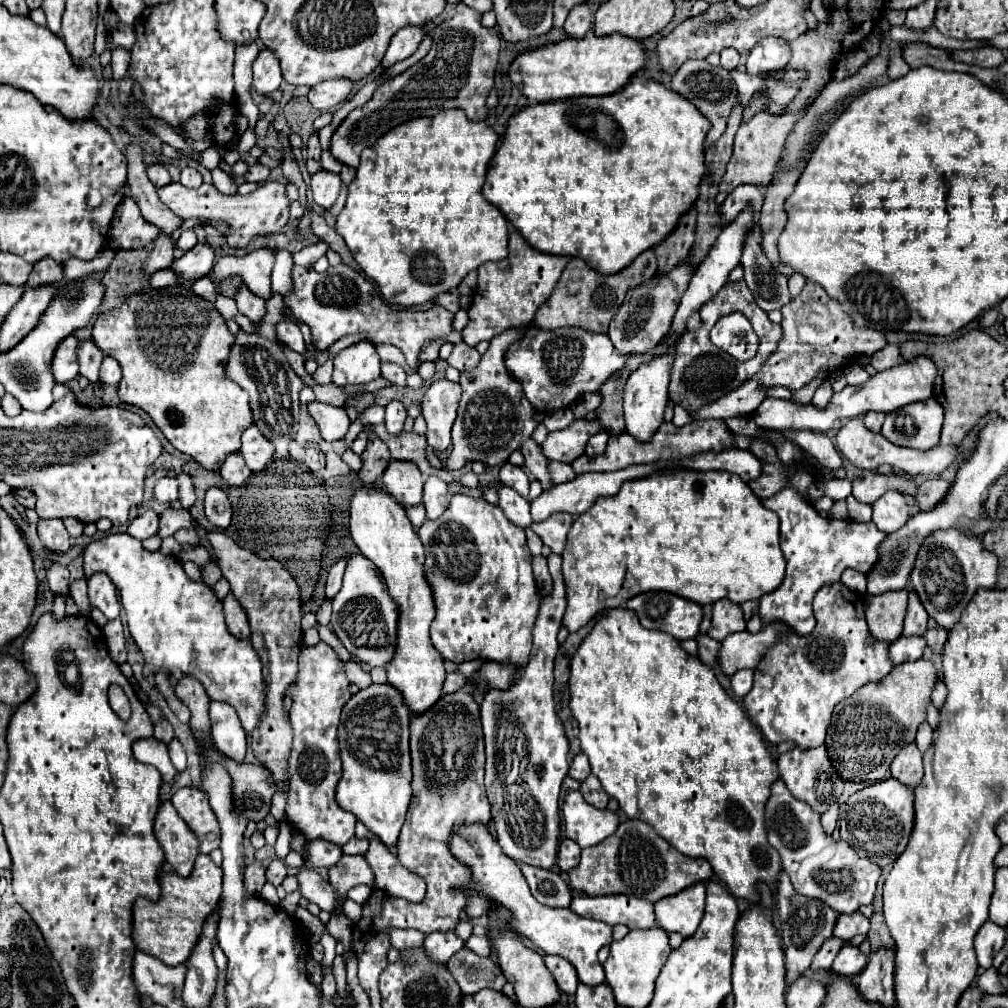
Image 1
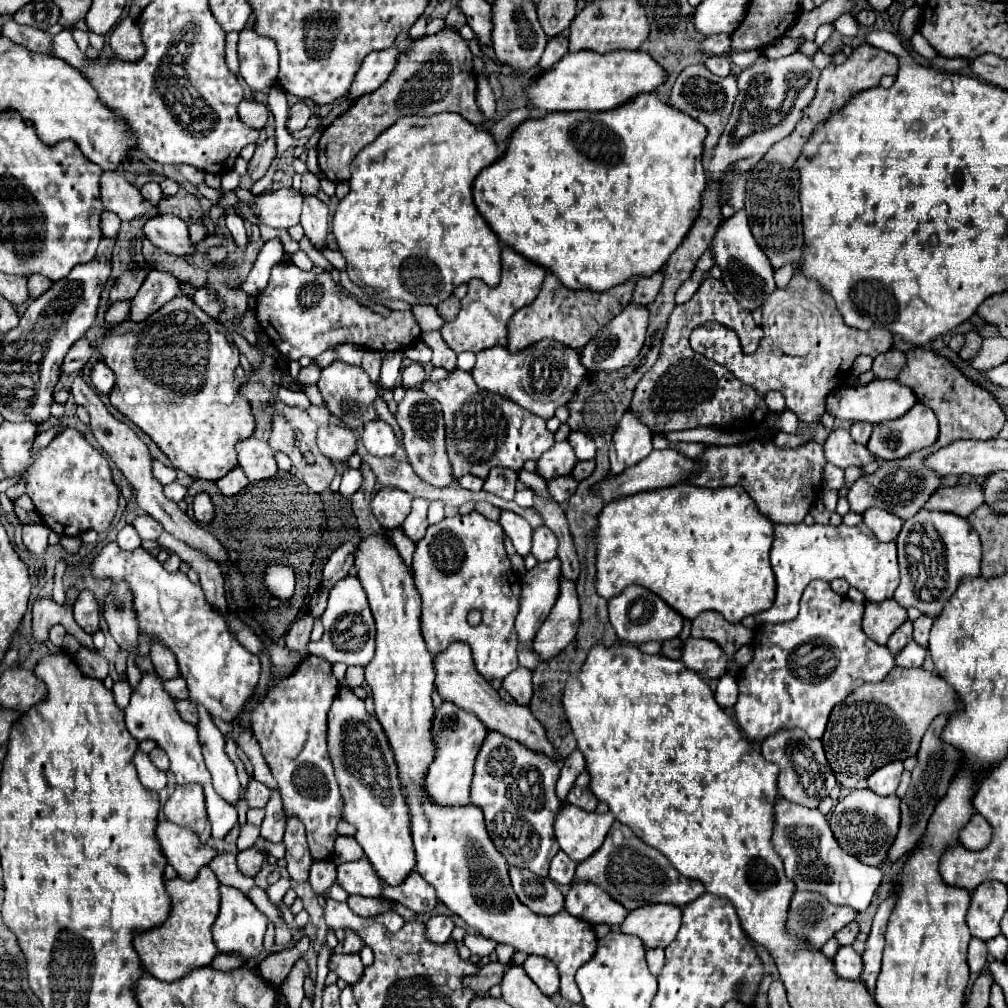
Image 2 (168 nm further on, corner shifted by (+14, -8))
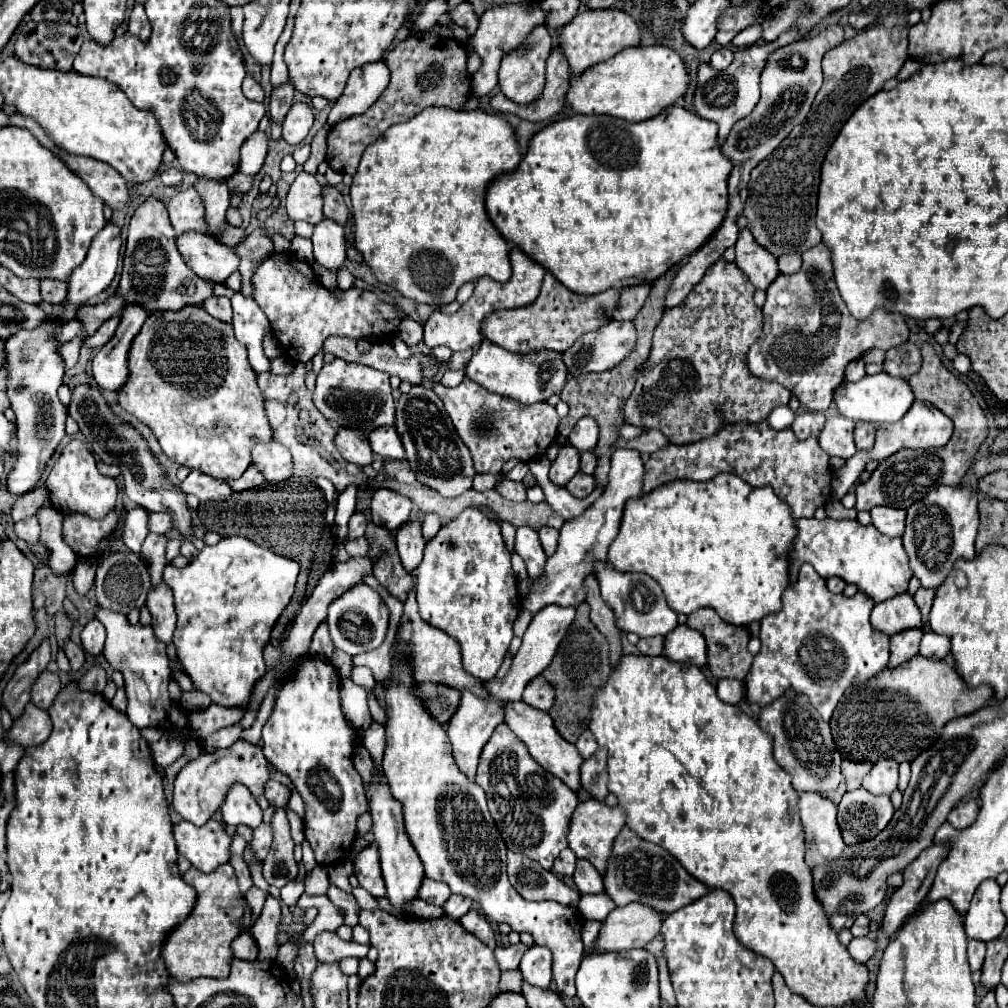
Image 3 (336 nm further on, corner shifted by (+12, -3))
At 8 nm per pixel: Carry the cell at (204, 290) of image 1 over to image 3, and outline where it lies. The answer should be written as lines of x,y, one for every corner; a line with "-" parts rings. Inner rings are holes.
210,297
204,303
204,309
212,317
216,317
216,319
220,319
224,323
230,323
232,321
232,305
230,305
230,299
228,297

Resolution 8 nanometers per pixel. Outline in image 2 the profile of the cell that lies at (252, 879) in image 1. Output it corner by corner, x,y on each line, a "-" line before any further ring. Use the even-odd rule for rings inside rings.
256,846
248,848
248,850
242,850
238,852
238,870
244,874
244,876
256,876
260,872
260,866
262,866
262,860
264,860
264,852

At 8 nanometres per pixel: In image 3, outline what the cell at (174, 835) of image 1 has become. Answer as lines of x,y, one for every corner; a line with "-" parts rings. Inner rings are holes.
182,821
174,825
174,837
178,853
188,857
192,865
202,873
212,873
230,861
232,837
222,829
218,821
208,821
202,827

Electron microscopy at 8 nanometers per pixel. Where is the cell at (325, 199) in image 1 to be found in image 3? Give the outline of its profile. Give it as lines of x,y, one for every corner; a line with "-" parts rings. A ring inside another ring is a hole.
324,219
314,227
312,235
314,243
314,259
326,267
332,273
338,273
338,269
344,267
346,261
346,241
344,241
344,229
330,221

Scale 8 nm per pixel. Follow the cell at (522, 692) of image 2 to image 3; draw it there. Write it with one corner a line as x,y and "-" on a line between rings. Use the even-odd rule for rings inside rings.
538,675
526,685
522,701
534,709
550,711
550,707
554,705
554,687
550,685
550,681
546,681
542,675

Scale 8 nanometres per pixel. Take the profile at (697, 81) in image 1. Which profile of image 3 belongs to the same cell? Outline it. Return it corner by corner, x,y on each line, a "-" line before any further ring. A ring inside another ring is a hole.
754,43
752,47
744,47
738,49
734,53
734,61
730,63
730,67
726,67
724,71
714,69
712,65
700,65
698,69
698,87
696,87
696,97
694,97
694,109
700,117
718,123
720,133
718,139
720,143
726,141
730,129
734,127
736,121
740,121
742,117
748,117
750,111
754,109
754,105
760,99
760,73
766,67
766,61
770,57
770,53
774,53
774,45
768,43

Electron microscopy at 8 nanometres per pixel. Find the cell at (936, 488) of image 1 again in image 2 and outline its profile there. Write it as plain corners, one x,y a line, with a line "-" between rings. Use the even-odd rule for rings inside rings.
970,484
970,486
952,486
952,488
938,488
930,498
928,504
922,508
926,510
940,510
940,512
950,512
962,518
968,518
972,510
976,510
984,502
980,484

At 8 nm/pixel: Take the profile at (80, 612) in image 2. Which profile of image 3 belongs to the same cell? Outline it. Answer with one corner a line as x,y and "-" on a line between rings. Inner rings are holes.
98,619
88,621
82,635
80,635
80,639
82,639
82,647
86,649
86,653
100,655
102,649
104,649
104,639
106,639
104,625

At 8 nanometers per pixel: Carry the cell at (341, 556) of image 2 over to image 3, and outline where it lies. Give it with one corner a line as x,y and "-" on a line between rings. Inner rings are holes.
356,511
352,517
350,517
350,531
346,535
346,541
350,539
358,539
366,533
366,525
368,525
368,515
364,511

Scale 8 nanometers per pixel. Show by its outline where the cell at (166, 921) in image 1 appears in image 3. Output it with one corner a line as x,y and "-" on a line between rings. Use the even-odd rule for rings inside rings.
230,863
218,867
214,873
202,873
190,867
184,873
184,881
196,887
198,899
190,917
178,925
164,941
166,945
162,945
166,969
176,981
192,981
198,977
228,977
230,961
234,959
230,943
242,933
242,929
238,929
238,921
242,921
242,913
246,911
246,901
238,889
236,873

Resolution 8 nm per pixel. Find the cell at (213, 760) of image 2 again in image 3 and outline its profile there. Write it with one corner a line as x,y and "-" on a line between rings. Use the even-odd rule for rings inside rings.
234,785
222,805
222,815
228,825
248,825
256,829
262,823
262,809
244,785

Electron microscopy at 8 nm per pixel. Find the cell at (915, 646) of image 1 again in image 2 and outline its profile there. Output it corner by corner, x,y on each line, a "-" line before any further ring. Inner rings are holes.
912,640
908,646
904,646
904,650
900,650
900,652
894,656
894,662
896,662
896,666
902,666
902,668
922,666
926,654
928,654
928,650
922,648
922,646
918,646
918,644

